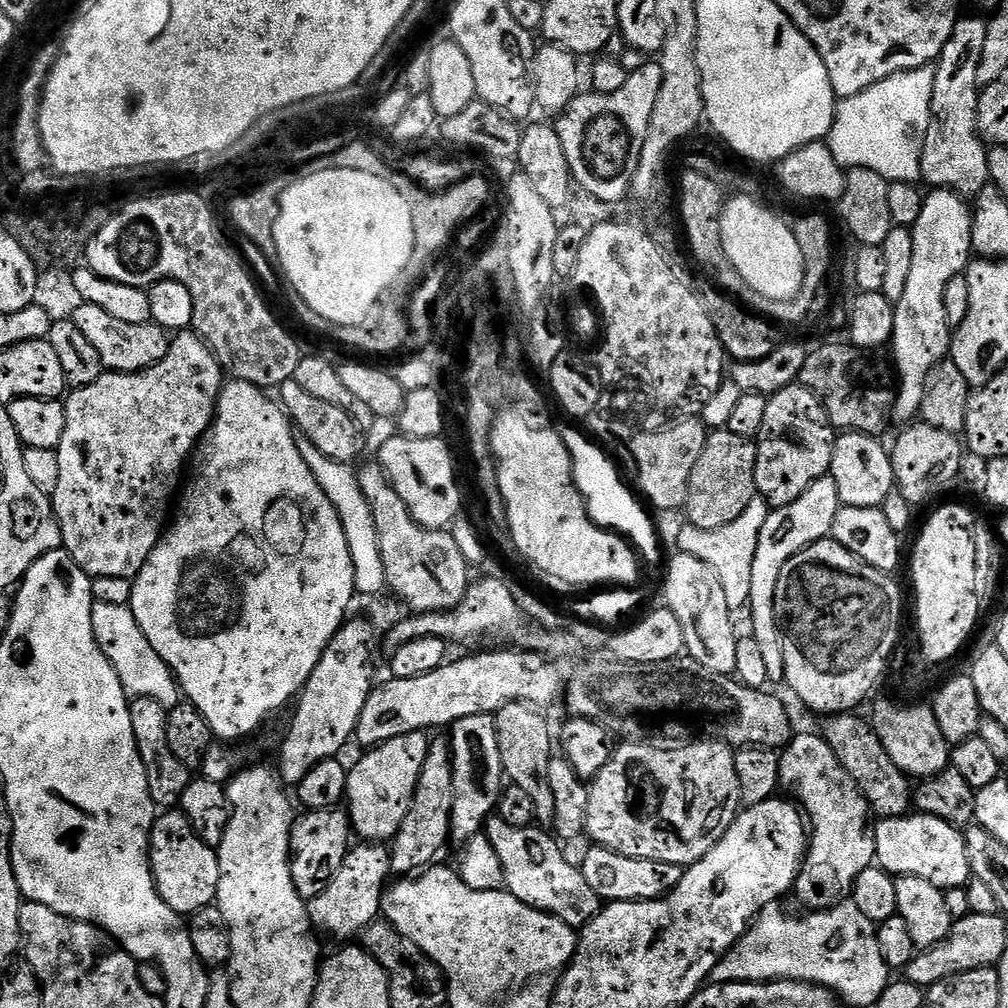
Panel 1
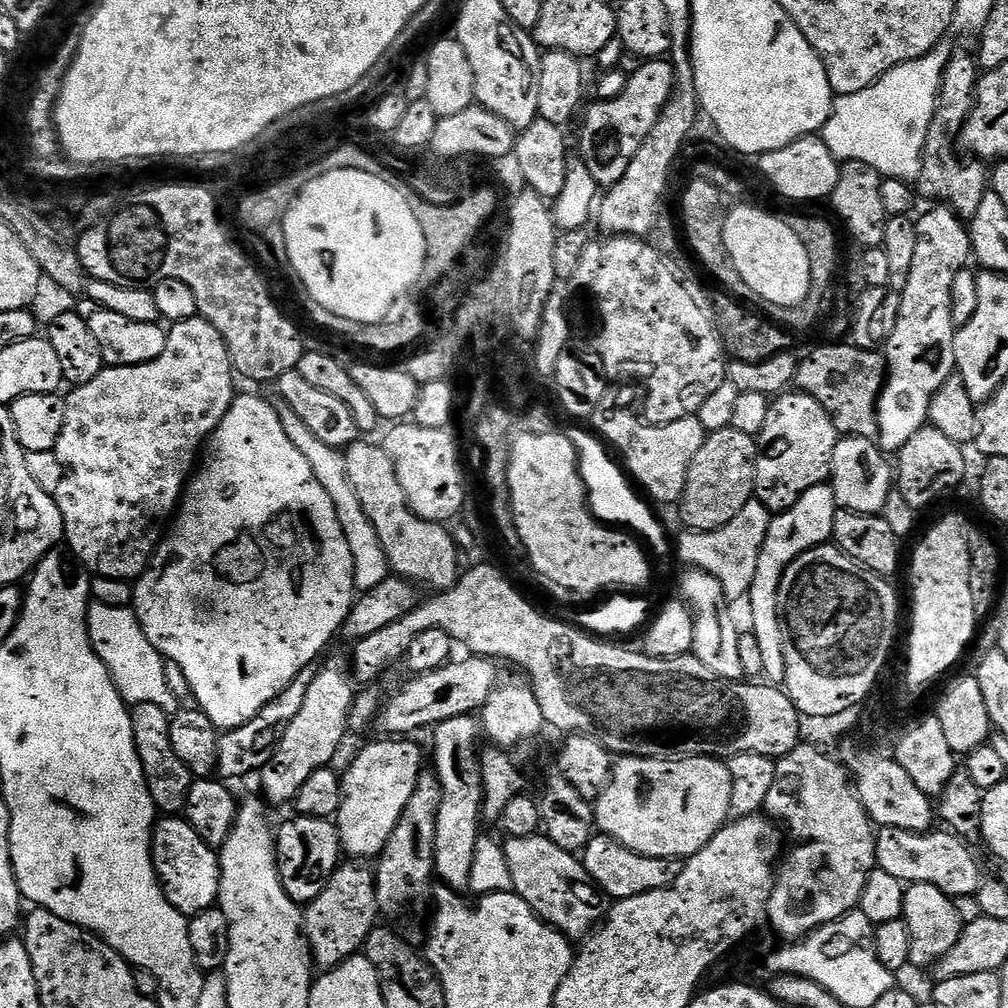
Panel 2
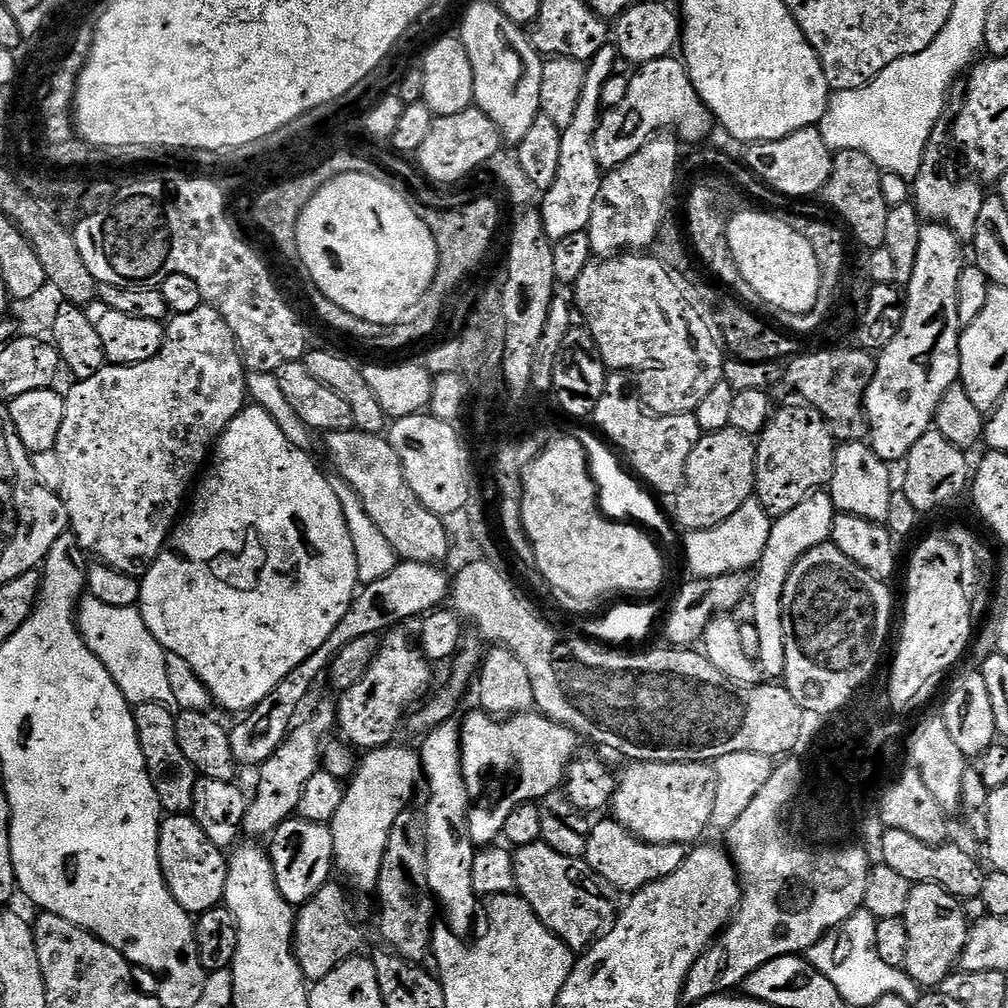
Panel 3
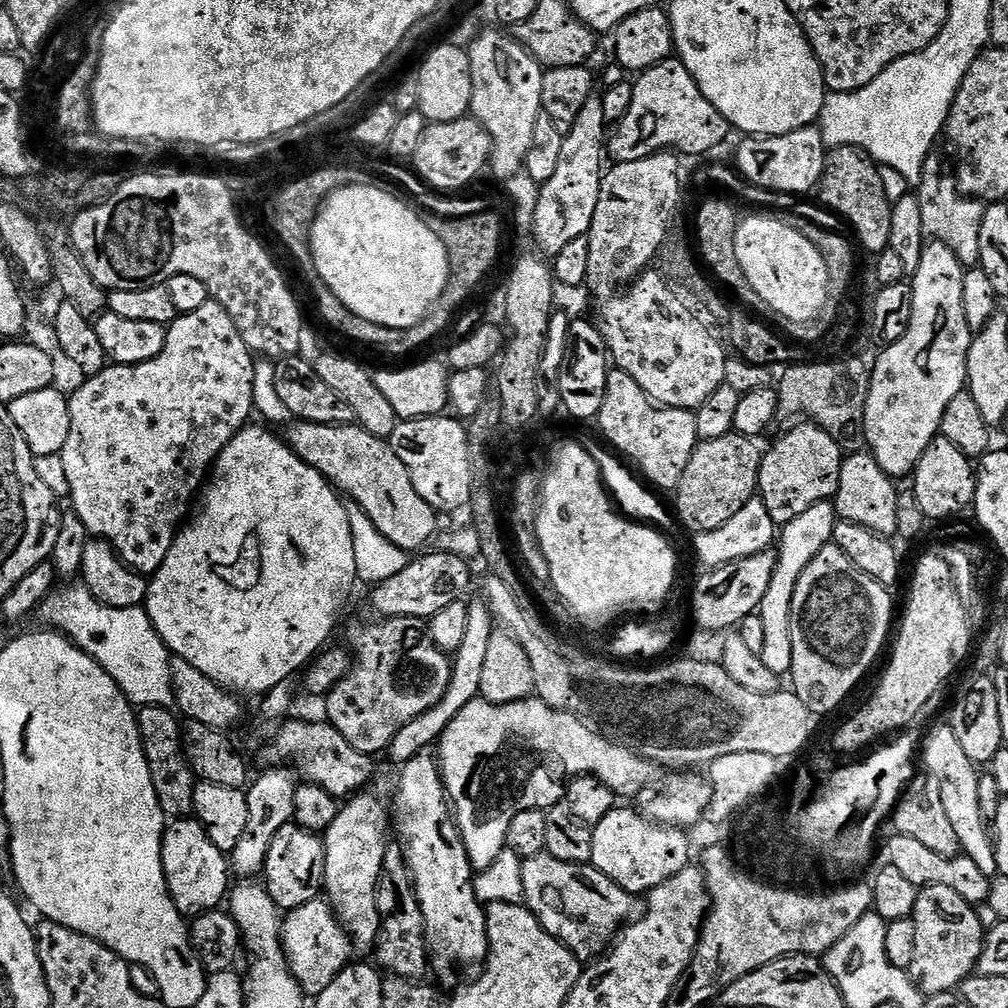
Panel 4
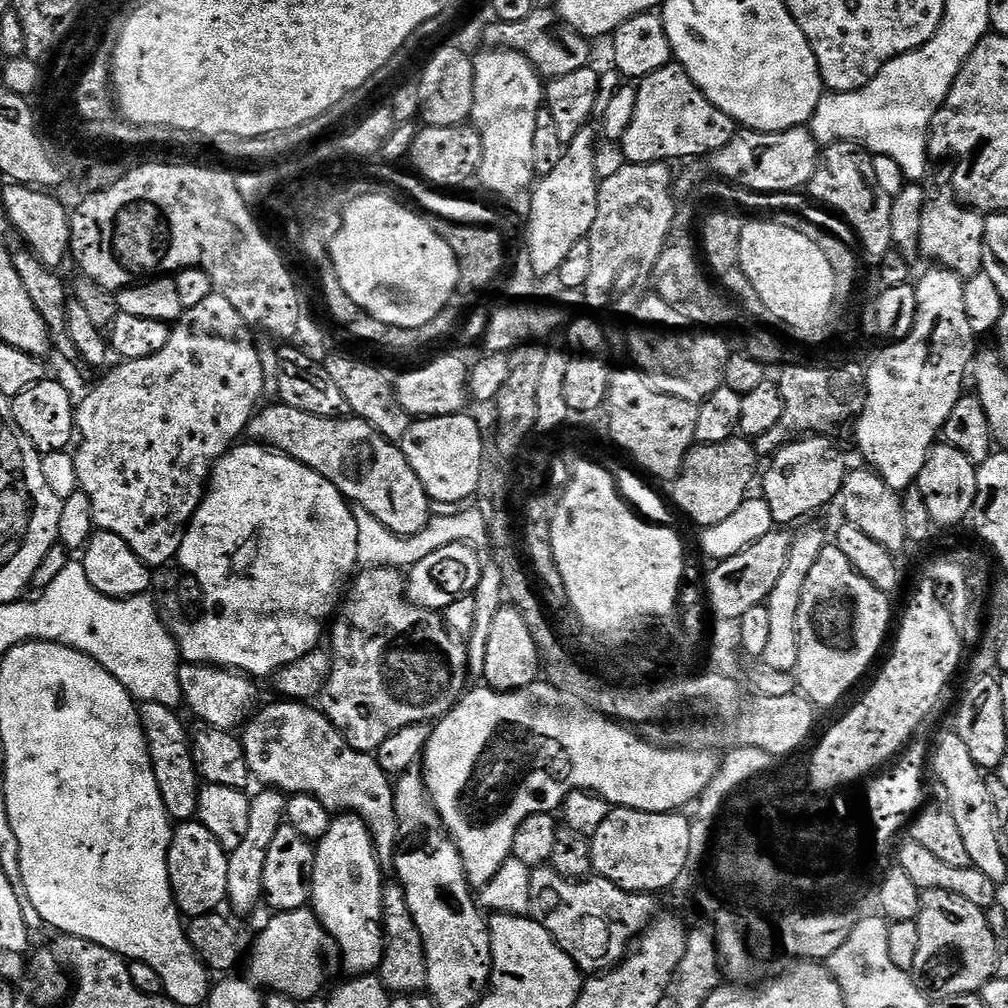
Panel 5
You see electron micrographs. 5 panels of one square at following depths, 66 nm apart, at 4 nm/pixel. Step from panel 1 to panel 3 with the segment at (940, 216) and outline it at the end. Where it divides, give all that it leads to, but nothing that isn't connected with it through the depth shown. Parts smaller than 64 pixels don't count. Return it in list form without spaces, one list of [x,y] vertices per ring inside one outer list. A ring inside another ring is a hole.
[[[931,222],[925,223],[922,227],[922,238],[918,240],[918,262],[914,262],[914,274],[908,281],[906,281],[906,303],[904,305],[904,317],[902,318],[902,326],[898,330],[898,334],[894,334],[885,348],[879,349],[878,359],[876,362],[876,373],[870,382],[870,386],[864,395],[864,413],[868,415],[868,430],[870,433],[870,443],[872,448],[878,454],[878,458],[887,460],[889,462],[907,461],[912,447],[918,438],[922,438],[922,434],[926,434],[933,427],[936,419],[936,408],[942,402],[942,398],[946,394],[946,390],[950,390],[950,386],[957,383],[960,378],[960,334],[962,325],[958,318],[958,278],[962,274],[962,270],[966,266],[966,259],[964,260],[964,252],[962,249],[962,241],[955,236],[950,229],[941,224],[934,224]]]

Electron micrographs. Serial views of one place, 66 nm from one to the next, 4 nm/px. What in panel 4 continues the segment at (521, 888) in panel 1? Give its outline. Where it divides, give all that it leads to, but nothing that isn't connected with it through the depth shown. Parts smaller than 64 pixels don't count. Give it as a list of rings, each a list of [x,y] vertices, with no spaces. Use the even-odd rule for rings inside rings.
[[[547,854],[524,861],[522,890],[524,907],[530,909],[540,925],[556,940],[561,940],[581,962],[603,956],[633,915],[633,893],[622,890],[622,886],[606,878],[606,874],[591,864],[558,862],[558,858]]]

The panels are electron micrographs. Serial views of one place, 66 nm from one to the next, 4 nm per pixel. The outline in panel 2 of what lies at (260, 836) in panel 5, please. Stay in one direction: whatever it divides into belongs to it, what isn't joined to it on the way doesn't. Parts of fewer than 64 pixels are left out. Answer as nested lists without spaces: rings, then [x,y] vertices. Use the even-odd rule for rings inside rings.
[[[332,656],[326,660],[303,699],[302,710],[286,726],[285,733],[275,746],[275,752],[258,773],[260,784],[264,787],[263,799],[269,805],[291,805],[298,790],[302,790],[302,785],[306,783],[306,778],[310,778],[314,770],[329,767],[344,740],[344,735],[349,735],[348,715],[356,700],[358,688],[354,683],[349,661],[345,657],[343,660],[340,656]]]

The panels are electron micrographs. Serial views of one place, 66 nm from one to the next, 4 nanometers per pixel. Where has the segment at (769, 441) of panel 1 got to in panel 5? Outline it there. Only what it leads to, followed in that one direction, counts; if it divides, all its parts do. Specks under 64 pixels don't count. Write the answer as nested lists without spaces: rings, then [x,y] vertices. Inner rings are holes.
[[[807,435],[798,440],[791,440],[782,446],[767,461],[768,469],[763,469],[764,492],[762,499],[770,506],[772,523],[776,526],[792,526],[795,520],[824,508],[839,497],[846,467],[844,456],[831,444],[827,435]]]

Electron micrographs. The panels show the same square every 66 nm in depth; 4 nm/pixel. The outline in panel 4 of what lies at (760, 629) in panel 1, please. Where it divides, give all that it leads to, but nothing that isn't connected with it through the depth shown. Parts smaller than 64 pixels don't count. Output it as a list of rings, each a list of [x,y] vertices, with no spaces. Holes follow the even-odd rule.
[[[823,500],[810,506],[810,510],[798,514],[794,522],[783,525],[779,533],[774,578],[770,578],[770,590],[766,590],[758,609],[763,631],[762,650],[759,654],[766,662],[766,666],[770,666],[770,670],[781,674],[792,671],[794,646],[790,642],[790,610],[794,602],[794,586],[798,586],[798,578],[802,578],[802,570],[806,570],[806,566],[814,562],[818,550],[832,543],[832,531],[837,519],[835,507],[829,501]]]

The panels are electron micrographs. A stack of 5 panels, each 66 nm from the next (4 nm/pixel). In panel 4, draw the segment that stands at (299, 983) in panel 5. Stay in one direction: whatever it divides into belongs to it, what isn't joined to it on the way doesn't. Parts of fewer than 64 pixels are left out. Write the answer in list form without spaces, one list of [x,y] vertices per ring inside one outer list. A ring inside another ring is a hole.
[[[324,898],[306,902],[284,916],[282,943],[288,969],[308,998],[320,996],[322,990],[326,990],[326,986],[330,986],[330,982],[334,982],[334,978],[338,978],[338,974],[342,974],[342,970],[354,960],[354,945],[348,929],[344,927],[337,909]]]

